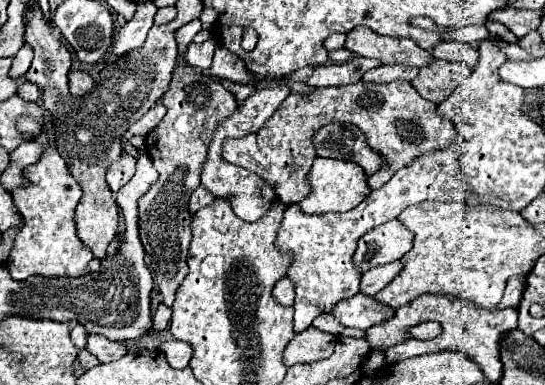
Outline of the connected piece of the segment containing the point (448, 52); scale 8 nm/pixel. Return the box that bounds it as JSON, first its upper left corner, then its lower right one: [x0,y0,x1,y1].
[431,41,479,71]

